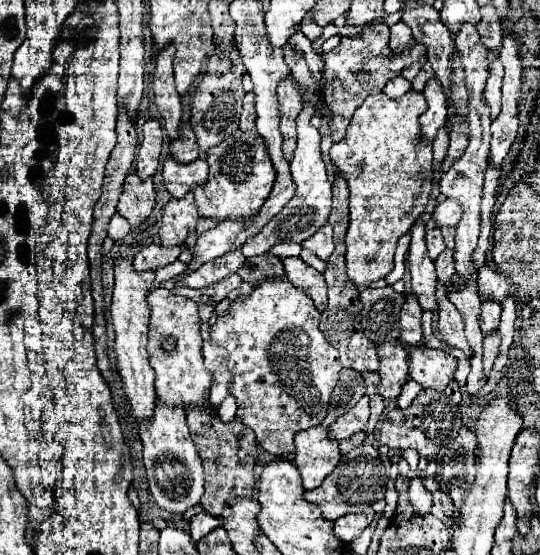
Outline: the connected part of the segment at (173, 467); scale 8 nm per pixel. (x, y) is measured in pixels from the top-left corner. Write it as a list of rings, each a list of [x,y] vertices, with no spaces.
[[[157,401],[155,403],[155,421],[151,421],[151,429],[147,429],[147,433],[143,433],[141,443],[143,443],[143,465],[147,471],[149,491],[155,499],[155,503],[163,511],[177,513],[177,515],[183,515],[185,511],[197,507],[205,493],[203,491],[205,473],[203,473],[201,457],[189,435],[185,411],[171,409],[167,405],[159,405],[159,401]]]

